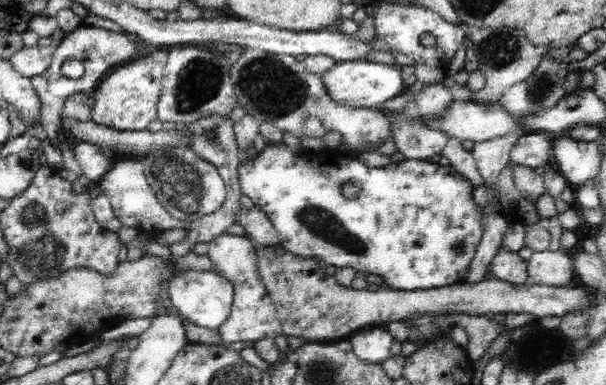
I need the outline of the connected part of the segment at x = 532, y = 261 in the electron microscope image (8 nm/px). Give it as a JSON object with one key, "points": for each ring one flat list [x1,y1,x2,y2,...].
{"points":[[562,250,533,252,527,261,526,285,566,287,579,283,573,260]]}

